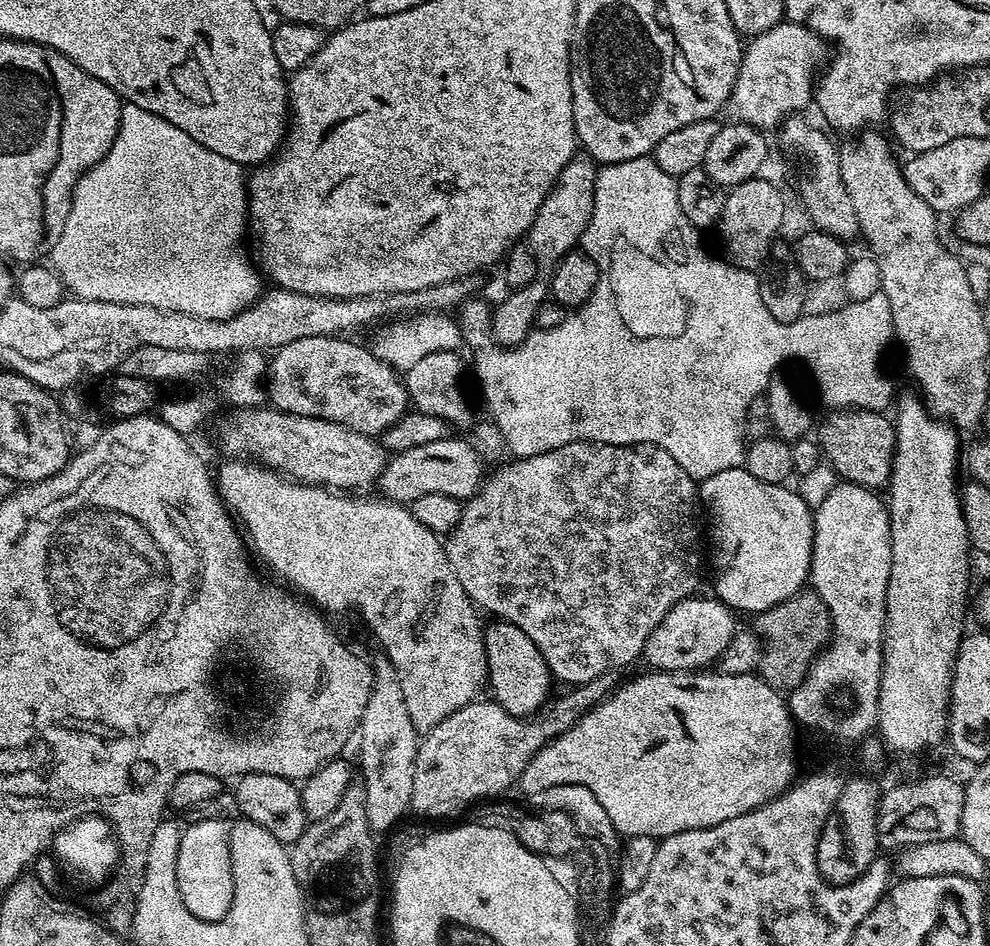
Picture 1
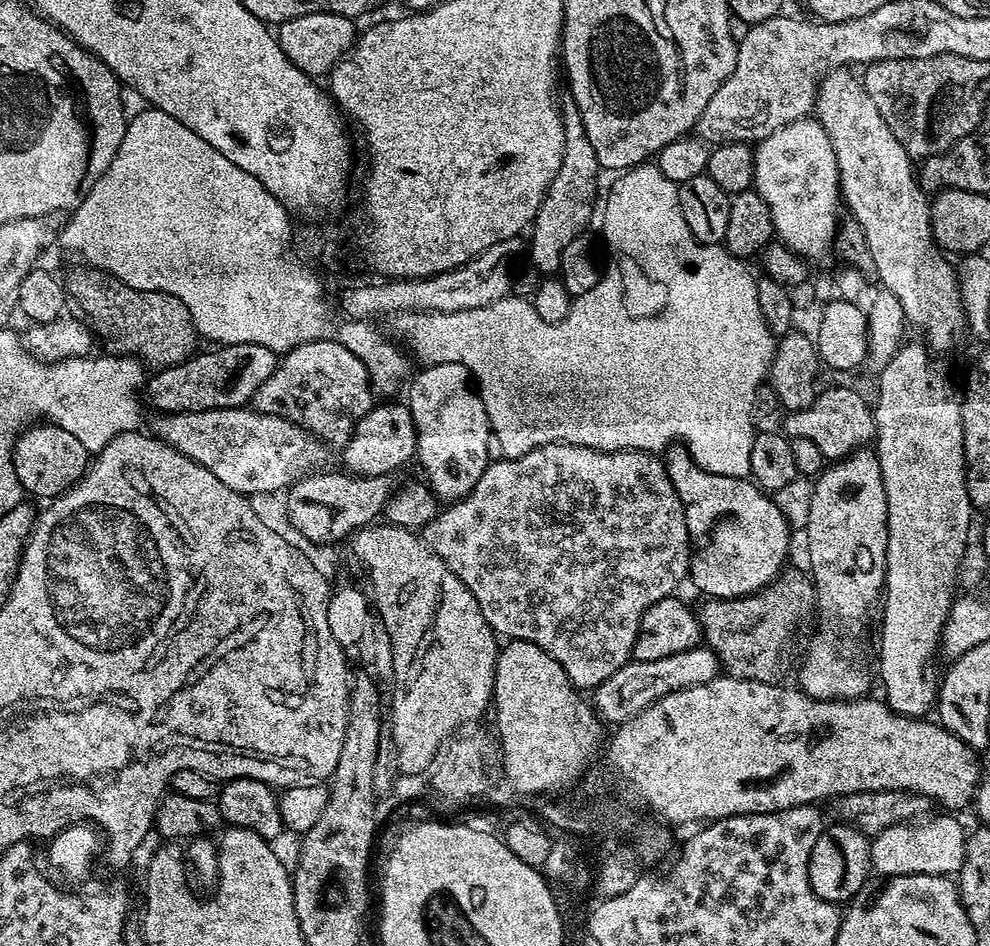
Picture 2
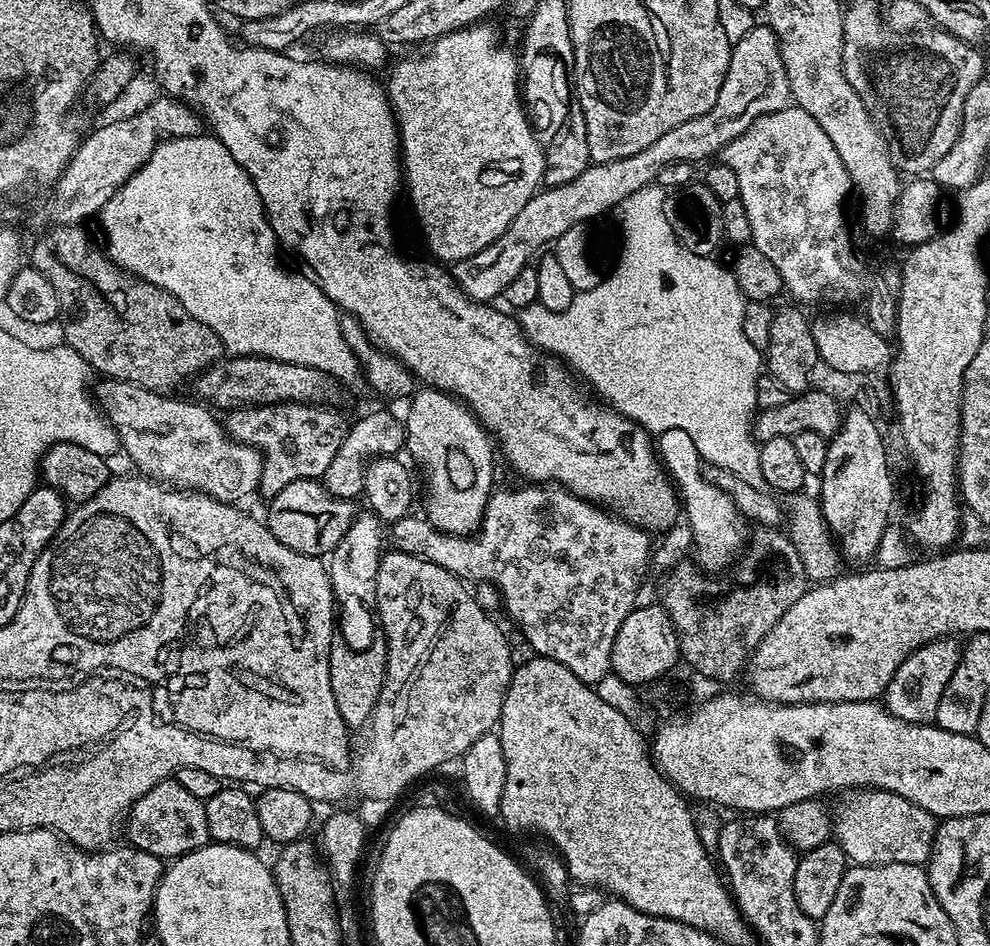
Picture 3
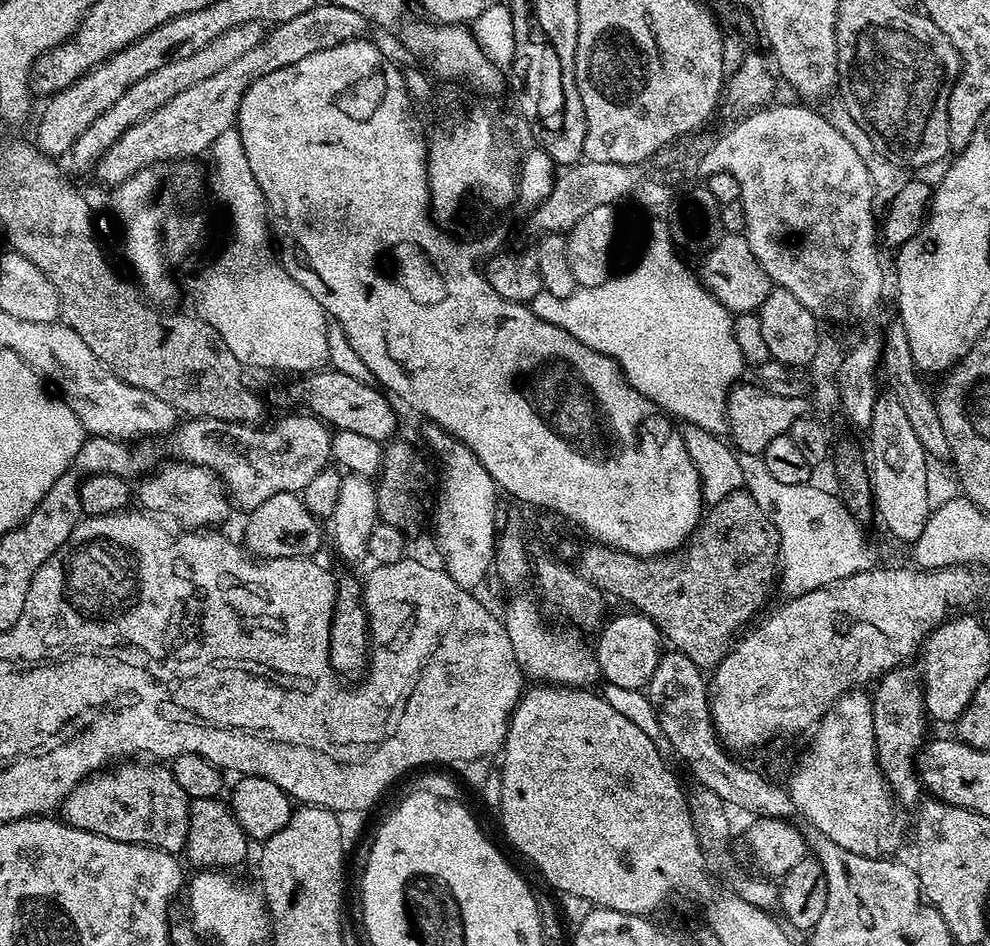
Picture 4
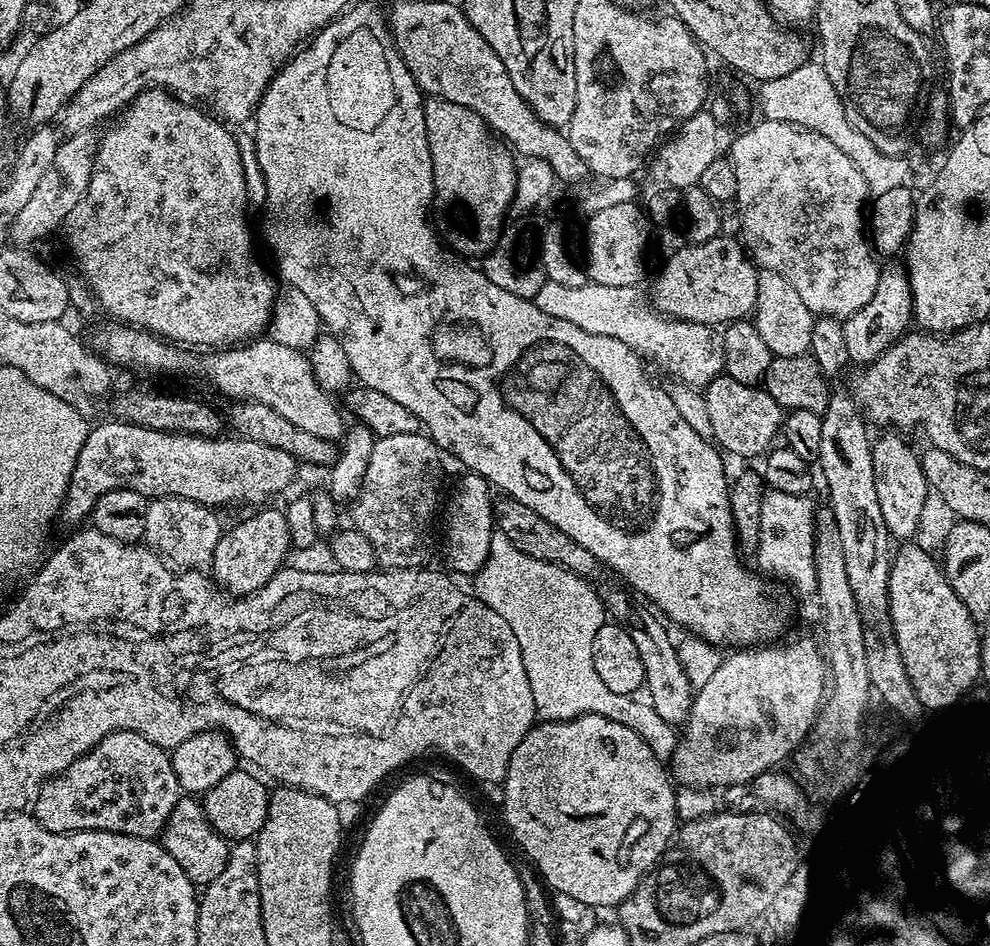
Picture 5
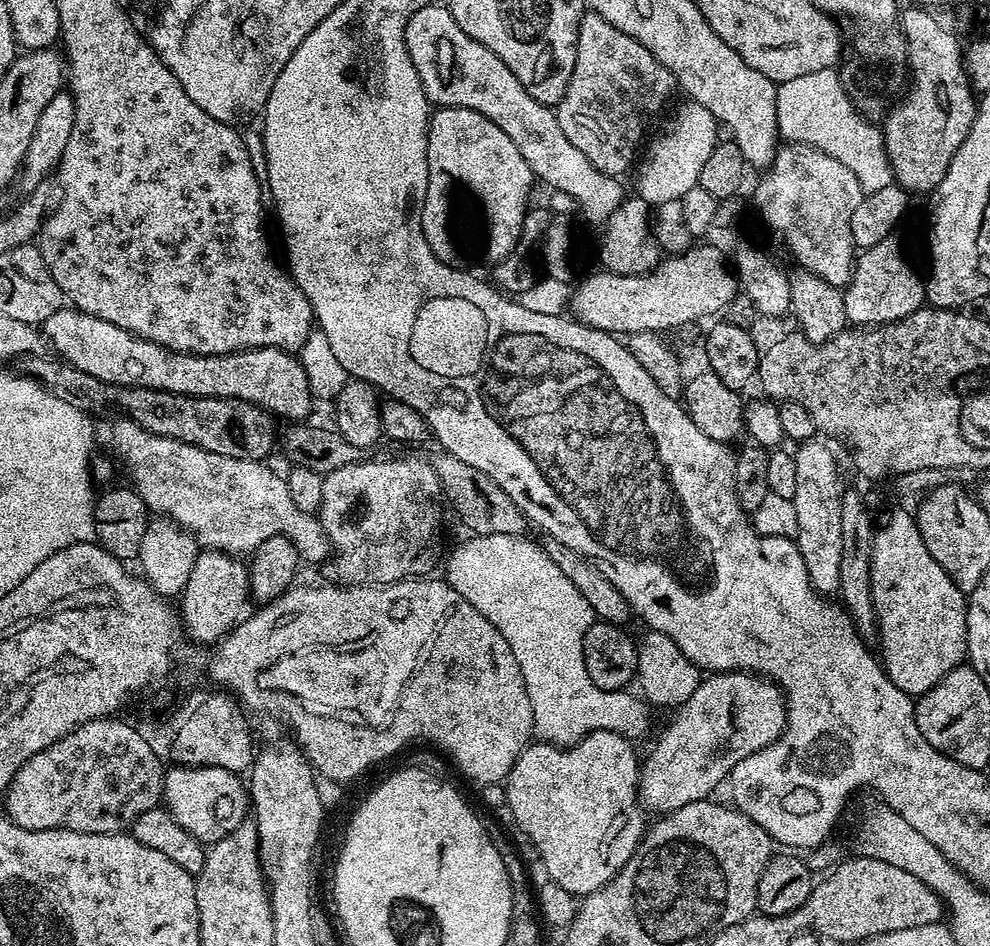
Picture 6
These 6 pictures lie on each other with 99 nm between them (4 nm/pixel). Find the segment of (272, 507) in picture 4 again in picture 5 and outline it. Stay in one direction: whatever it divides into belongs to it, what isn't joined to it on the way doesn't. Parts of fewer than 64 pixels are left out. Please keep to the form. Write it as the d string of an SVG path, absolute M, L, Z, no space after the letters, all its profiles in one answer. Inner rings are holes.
M279 507L277 509L264 508L261 512L246 517L241 524L234 525L229 532L228 529L221 531L218 544L212 551L211 579L221 589L228 588L224 590L229 597L248 596L249 593L264 588L266 582L270 582L273 574L280 571L282 565L287 561L284 559L288 556L288 548L292 547L293 542L283 511Z

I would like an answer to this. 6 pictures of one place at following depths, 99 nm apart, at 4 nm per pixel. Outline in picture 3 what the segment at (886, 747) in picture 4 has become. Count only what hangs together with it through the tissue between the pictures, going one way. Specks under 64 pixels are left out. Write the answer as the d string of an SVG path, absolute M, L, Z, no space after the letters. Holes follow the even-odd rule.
M952 638L931 640L921 648L915 648L898 666L894 678L890 678L890 686L885 690L882 703L894 718L902 718L911 724L933 723L938 714L938 702L942 702L942 694L954 674L954 670L962 655L961 645Z

